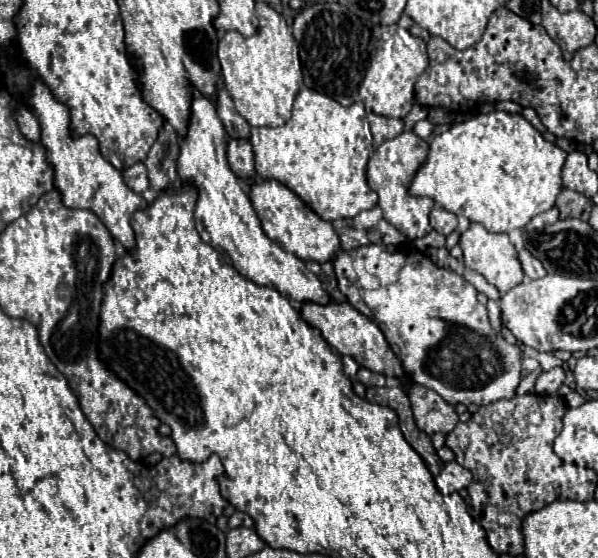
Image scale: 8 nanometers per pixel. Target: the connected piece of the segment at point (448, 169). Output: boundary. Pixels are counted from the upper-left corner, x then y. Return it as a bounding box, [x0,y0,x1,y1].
[410,110,566,233]

